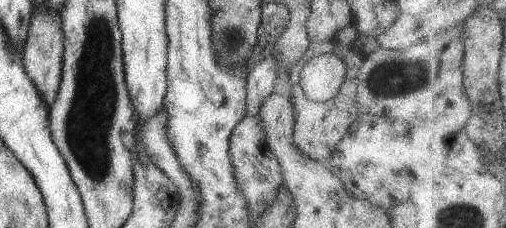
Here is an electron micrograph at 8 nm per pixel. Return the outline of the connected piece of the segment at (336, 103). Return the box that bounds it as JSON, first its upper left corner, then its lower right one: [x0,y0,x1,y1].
[287,40,360,163]

